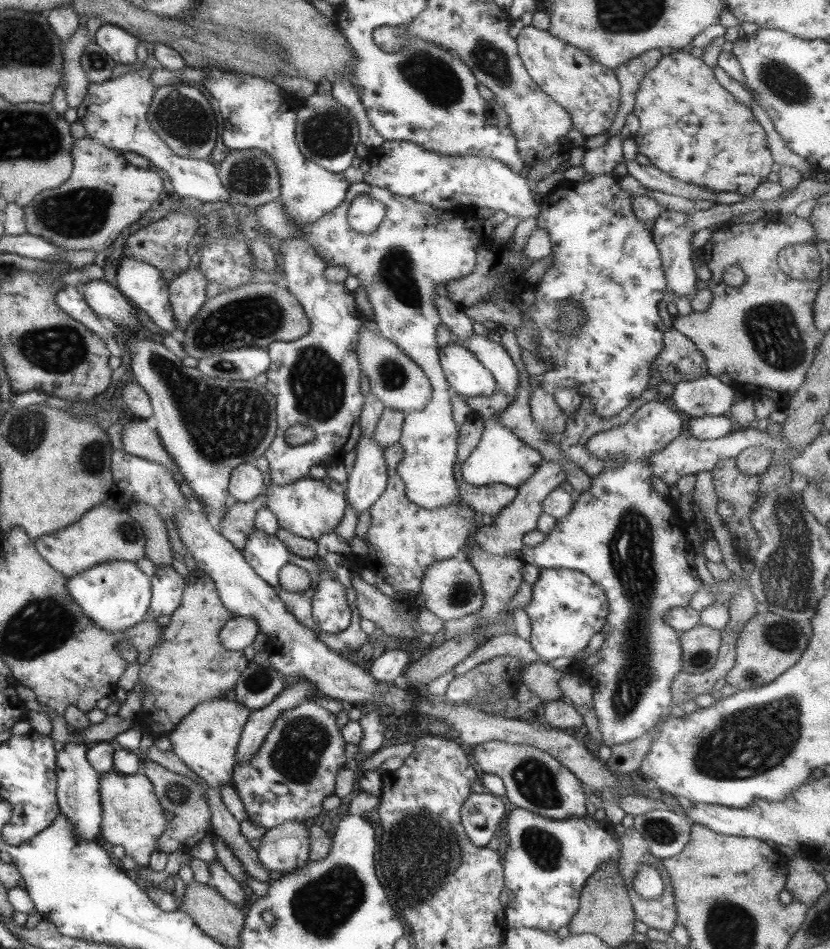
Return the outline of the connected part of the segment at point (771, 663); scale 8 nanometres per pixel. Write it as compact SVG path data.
M756 612L736 638L733 667L724 676L725 682L738 690L767 684L793 667L807 648L808 637L801 633L801 624L770 612Z

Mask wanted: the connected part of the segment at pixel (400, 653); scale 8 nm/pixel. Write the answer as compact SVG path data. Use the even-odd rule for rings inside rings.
M399 648L399 650L382 653L371 665L368 674L376 681L381 681L393 685L393 679L396 676L403 675L407 665L411 660L411 652L408 648Z

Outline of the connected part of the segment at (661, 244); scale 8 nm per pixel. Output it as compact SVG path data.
M661 209L651 231L653 242L660 254L661 266L666 278L666 290L672 290L675 294L675 299L693 294L697 290L699 283L691 265L691 237L694 232L686 225L687 219L688 214L682 211Z

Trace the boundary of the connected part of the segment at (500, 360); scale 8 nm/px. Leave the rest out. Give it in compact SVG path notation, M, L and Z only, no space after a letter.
M471 333L464 341L457 343L465 347L492 374L497 389L515 398L517 369L503 346L476 333Z

